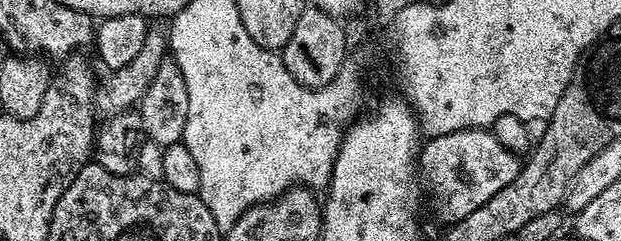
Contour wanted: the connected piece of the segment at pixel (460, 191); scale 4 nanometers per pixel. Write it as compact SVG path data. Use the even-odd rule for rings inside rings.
M476 127L447 135L435 135L427 138L420 147L420 175L424 180L425 194L434 198L434 211L446 225L458 219L466 219L472 209L480 209L484 201L492 201L492 197L496 197L504 185L512 185L512 181L516 181L522 165L523 160L515 152L504 149L493 133Z

